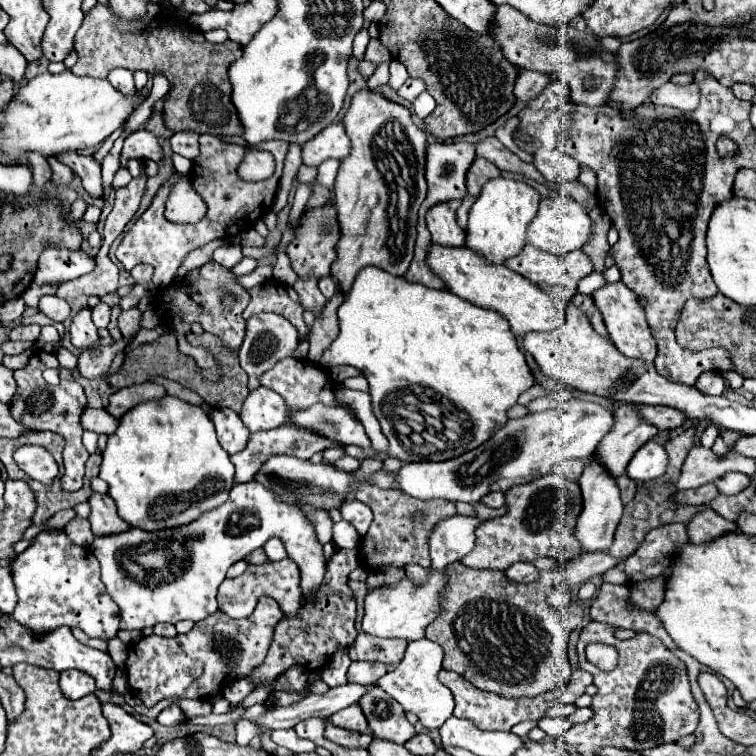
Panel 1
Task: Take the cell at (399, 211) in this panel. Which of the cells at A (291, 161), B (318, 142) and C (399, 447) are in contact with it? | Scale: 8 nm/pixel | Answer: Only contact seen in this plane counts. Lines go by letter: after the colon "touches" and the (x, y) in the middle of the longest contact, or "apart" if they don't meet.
A: apart
B: touches (349, 141)
C: touches (377, 267)

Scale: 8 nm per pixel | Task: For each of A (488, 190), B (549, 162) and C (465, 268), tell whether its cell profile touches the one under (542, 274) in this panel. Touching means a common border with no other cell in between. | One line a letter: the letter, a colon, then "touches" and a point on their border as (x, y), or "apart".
A: touches (516, 253)
B: apart
C: touches (532, 283)

